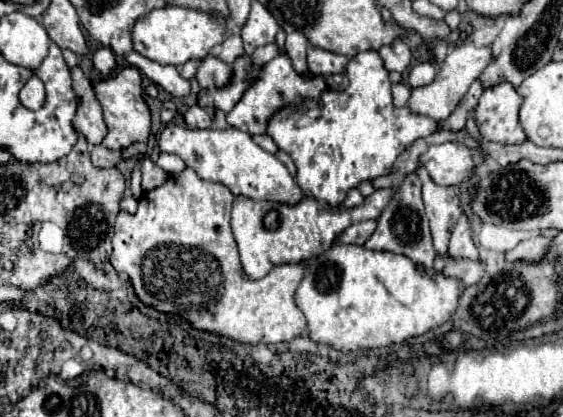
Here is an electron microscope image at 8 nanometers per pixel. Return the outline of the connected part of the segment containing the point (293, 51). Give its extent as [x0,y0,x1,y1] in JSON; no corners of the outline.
[284,31,313,78]

